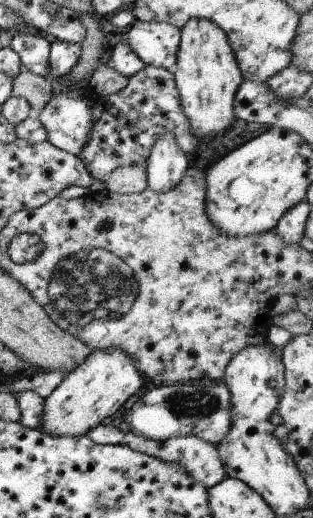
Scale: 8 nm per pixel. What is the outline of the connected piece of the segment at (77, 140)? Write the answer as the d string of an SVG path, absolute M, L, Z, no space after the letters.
M87 92L55 94L37 118L51 144L78 157L94 126Z

